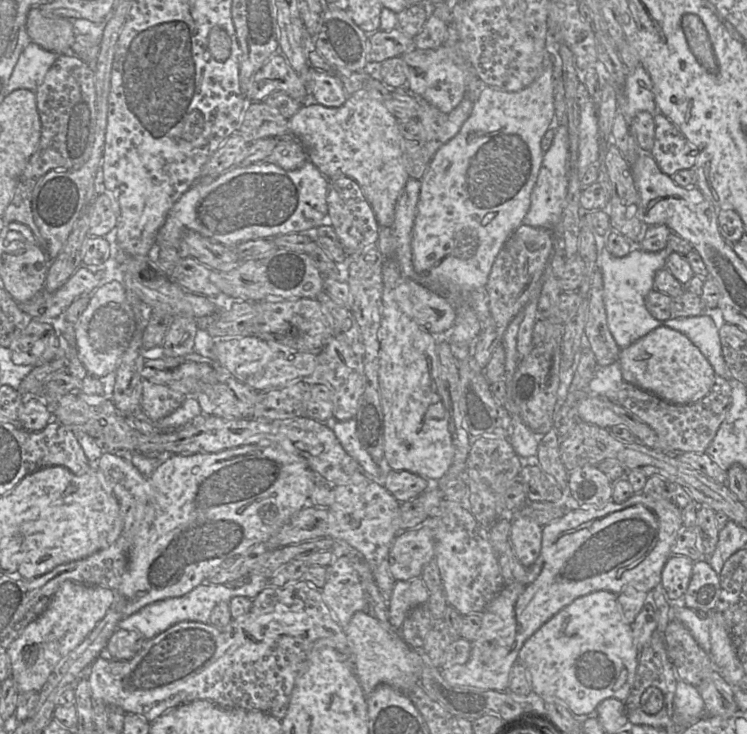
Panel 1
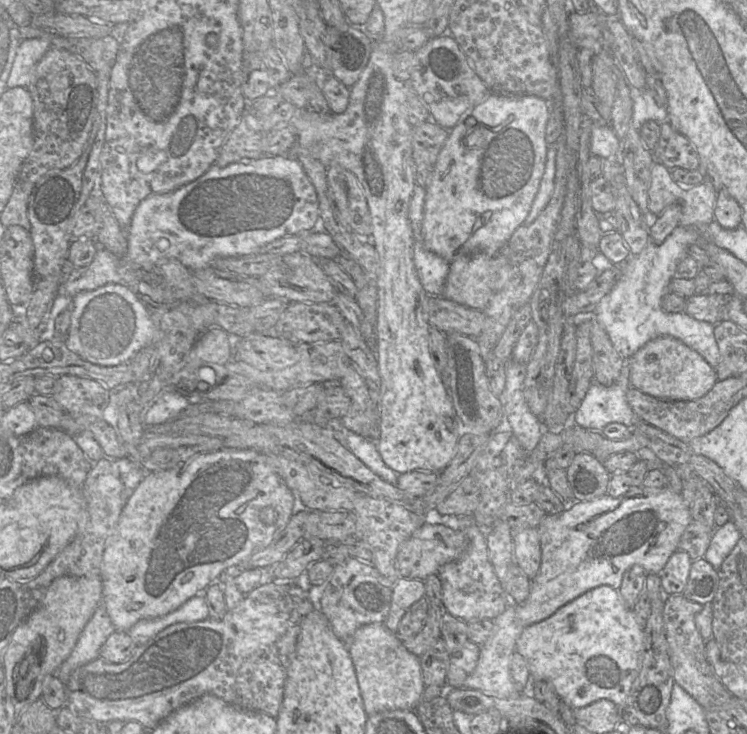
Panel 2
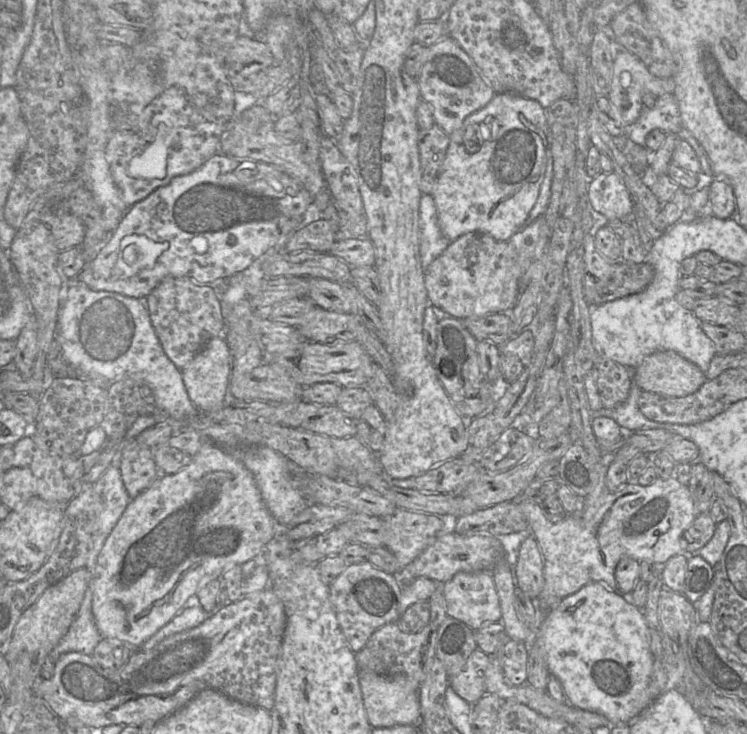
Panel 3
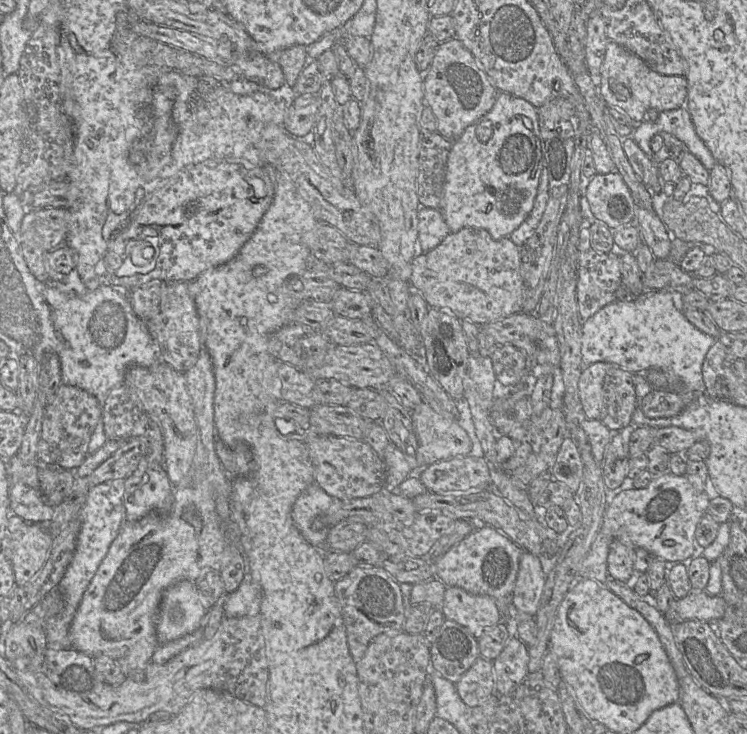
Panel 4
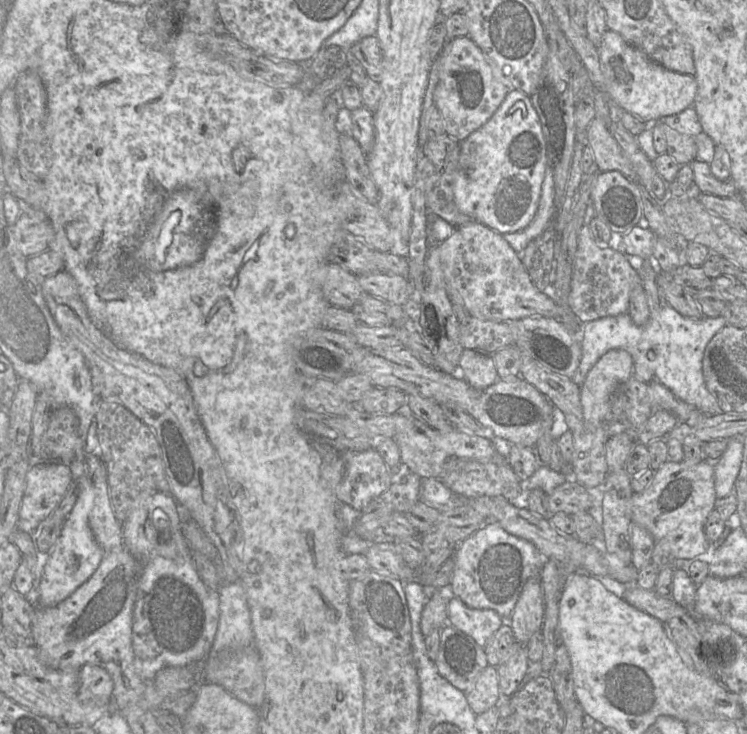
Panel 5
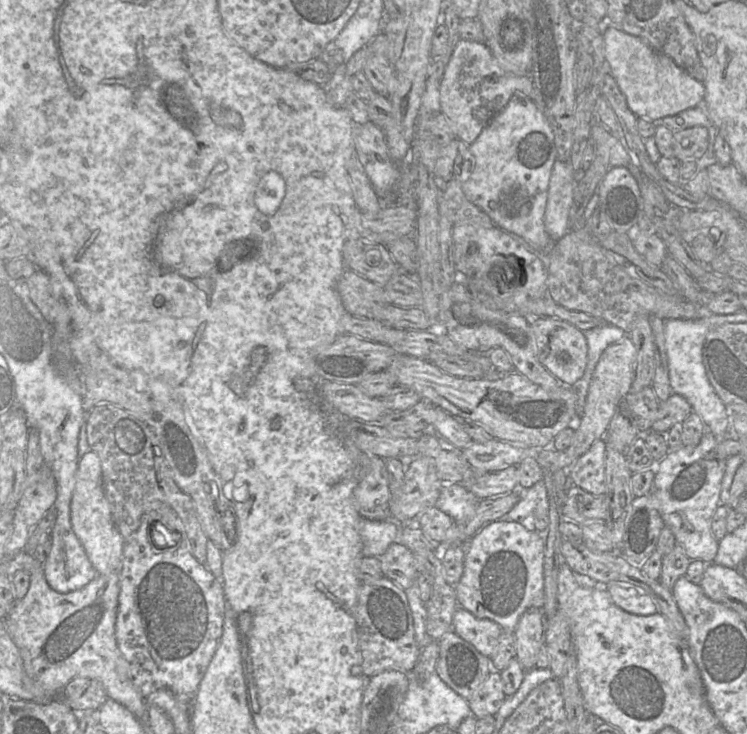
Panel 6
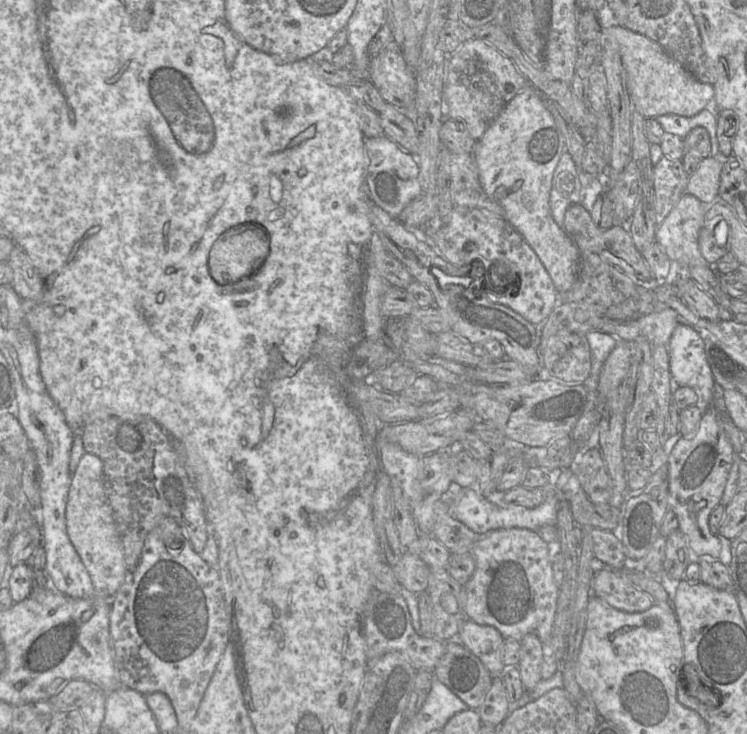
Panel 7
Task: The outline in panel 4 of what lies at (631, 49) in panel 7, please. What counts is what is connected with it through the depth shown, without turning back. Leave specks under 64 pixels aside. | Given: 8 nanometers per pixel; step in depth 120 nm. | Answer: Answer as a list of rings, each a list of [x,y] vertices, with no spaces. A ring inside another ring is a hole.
[[[609,40],[600,69],[600,94],[606,104],[623,110],[634,122],[644,120],[647,110],[659,112],[684,107],[688,96],[688,80],[684,75],[665,75],[649,67],[640,57]]]

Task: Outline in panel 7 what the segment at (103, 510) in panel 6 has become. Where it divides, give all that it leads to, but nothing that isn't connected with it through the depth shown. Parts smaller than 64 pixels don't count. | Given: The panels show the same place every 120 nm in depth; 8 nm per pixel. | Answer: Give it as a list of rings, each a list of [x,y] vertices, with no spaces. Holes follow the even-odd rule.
[[[85,452],[72,477],[66,504],[68,538],[85,566],[96,595],[112,599],[123,584],[127,569],[121,538],[104,487],[103,463]]]

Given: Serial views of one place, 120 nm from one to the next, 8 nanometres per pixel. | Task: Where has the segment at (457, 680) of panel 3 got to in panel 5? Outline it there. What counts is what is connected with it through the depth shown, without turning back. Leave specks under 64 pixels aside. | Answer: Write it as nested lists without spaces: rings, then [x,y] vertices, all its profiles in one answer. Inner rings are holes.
[[[485,667],[470,690],[463,692],[469,707],[475,715],[482,714],[502,701],[499,691],[497,668]]]

